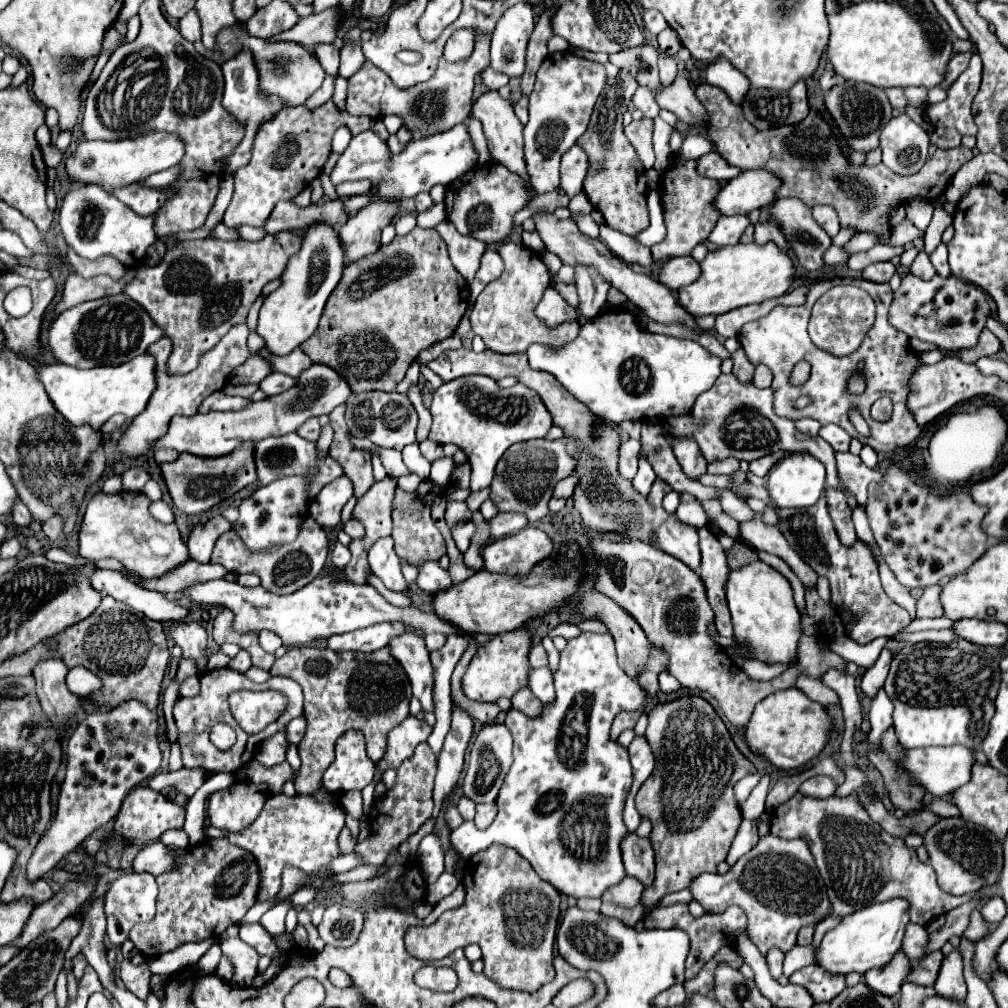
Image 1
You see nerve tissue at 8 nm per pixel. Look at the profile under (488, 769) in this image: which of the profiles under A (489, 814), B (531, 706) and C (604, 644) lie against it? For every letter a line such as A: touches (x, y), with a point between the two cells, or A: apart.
A: touches (485, 802)
B: apart
C: touches (511, 762)

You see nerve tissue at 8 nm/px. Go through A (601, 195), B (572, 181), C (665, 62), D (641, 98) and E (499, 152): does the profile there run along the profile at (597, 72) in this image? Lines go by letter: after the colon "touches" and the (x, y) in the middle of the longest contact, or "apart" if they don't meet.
A: touches (592, 112)
B: touches (560, 163)
C: apart
D: apart
E: touches (526, 161)

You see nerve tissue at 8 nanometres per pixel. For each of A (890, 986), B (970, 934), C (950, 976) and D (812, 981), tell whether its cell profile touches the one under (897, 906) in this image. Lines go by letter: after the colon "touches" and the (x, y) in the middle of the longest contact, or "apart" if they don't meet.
A: touches (881, 966)
B: apart
C: apart
D: touches (827, 972)

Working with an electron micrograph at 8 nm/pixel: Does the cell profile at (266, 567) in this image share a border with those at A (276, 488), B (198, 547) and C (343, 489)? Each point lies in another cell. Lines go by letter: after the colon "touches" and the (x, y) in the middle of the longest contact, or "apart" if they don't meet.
A: touches (267, 546)
B: touches (221, 534)
C: touches (318, 523)

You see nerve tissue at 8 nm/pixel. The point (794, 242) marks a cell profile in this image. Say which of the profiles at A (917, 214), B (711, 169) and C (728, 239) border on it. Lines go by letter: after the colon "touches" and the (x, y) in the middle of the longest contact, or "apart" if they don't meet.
A: apart
B: apart
C: apart

